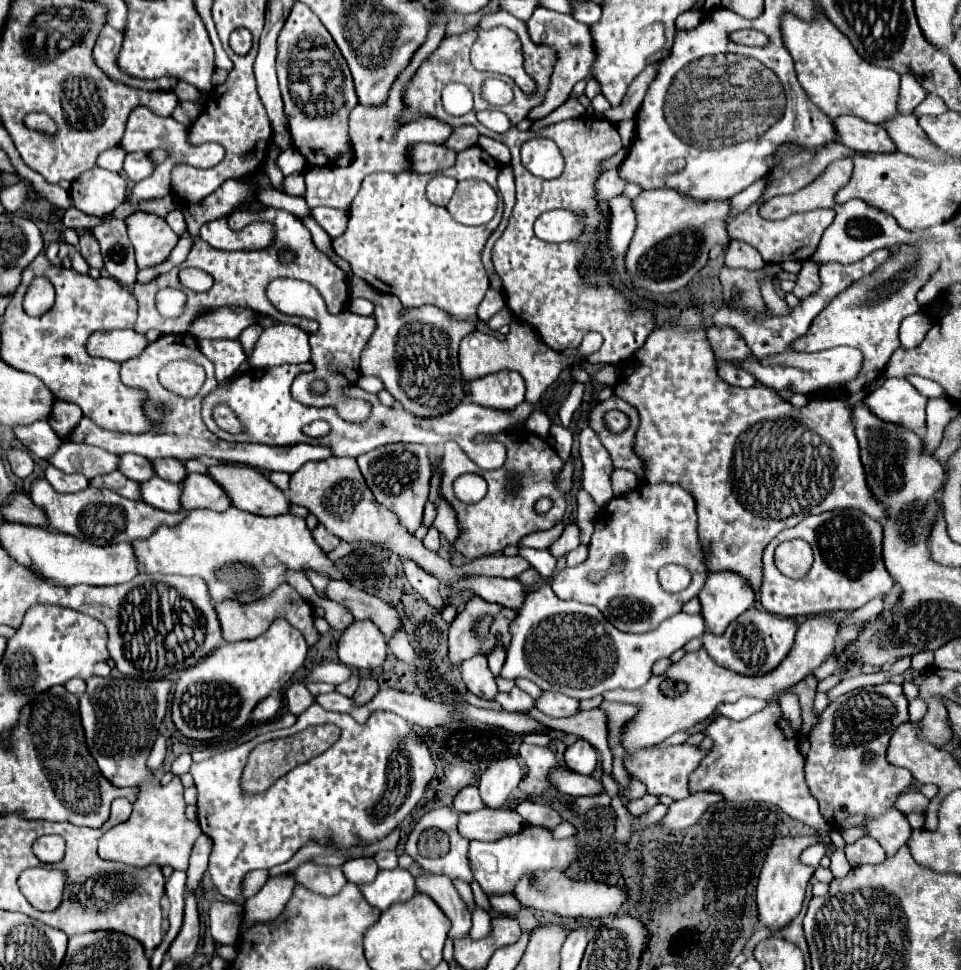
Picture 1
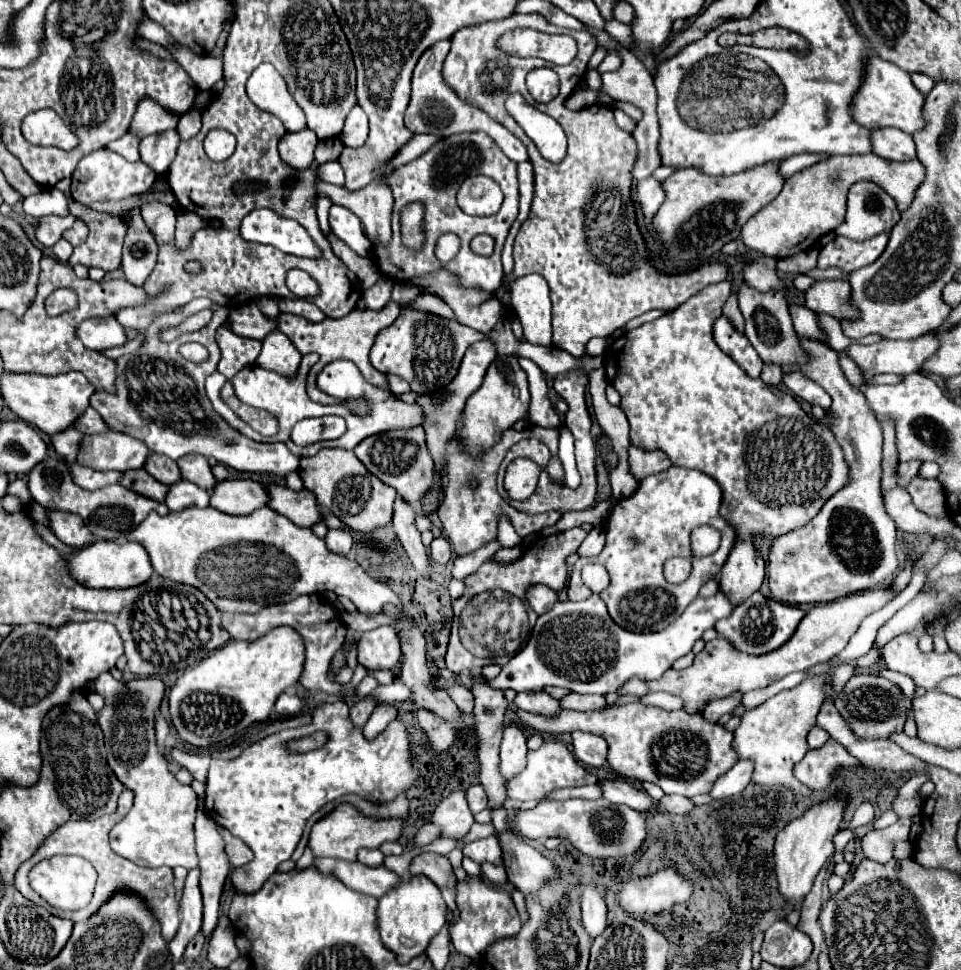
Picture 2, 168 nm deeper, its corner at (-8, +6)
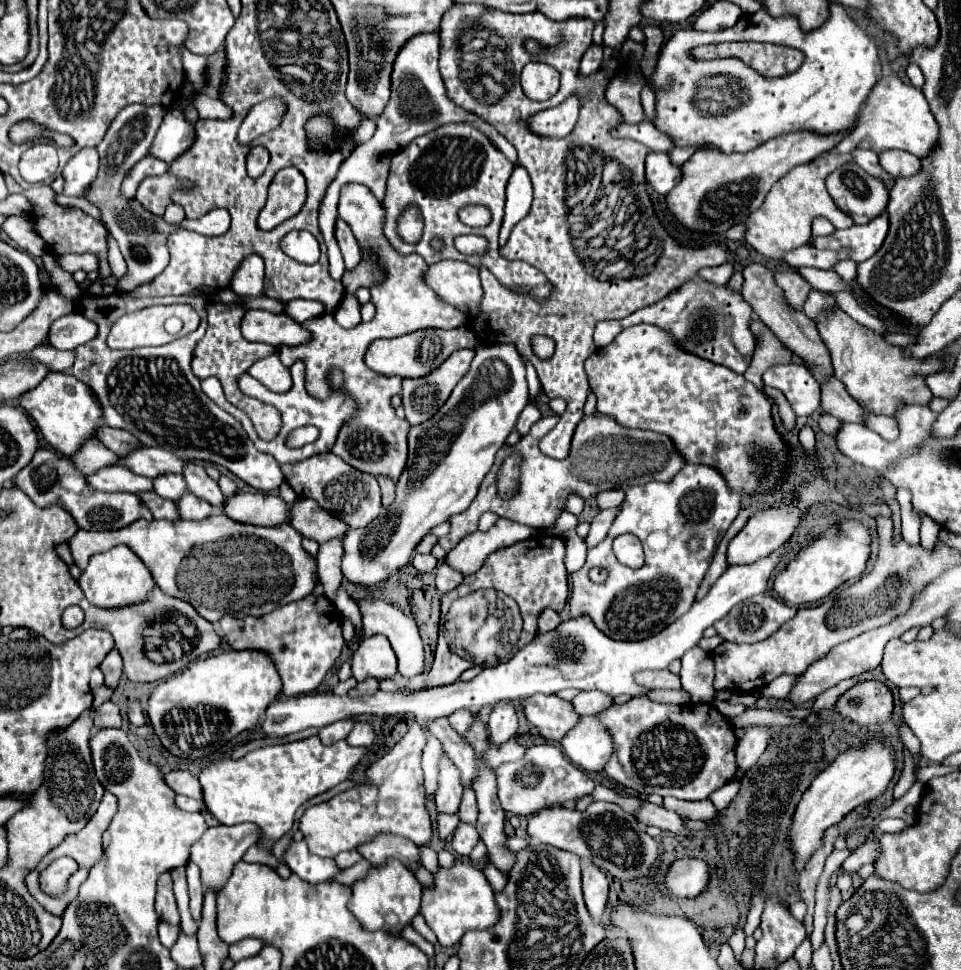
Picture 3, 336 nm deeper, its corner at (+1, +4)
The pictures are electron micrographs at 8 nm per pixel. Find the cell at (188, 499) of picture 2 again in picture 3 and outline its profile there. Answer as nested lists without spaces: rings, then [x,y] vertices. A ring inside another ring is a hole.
[[[192,493],[184,495],[184,499],[180,499],[176,505],[180,509],[182,519],[190,519],[190,521],[200,521],[200,519],[206,519],[206,517],[210,517],[214,513],[214,509],[212,509],[210,503],[198,499]]]

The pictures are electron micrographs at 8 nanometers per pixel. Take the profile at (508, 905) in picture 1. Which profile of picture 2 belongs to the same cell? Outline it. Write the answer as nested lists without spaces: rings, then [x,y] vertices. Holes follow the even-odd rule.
[[[483,863],[481,869],[483,869],[485,879],[487,879],[491,885],[495,885],[495,887],[499,887],[499,889],[503,889],[503,887],[507,885],[507,873],[505,873],[503,867],[491,865],[491,863]]]

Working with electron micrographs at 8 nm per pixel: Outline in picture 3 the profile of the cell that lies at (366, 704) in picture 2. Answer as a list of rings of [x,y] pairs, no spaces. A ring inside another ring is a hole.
[[[348,719],[346,721],[336,721],[336,723],[328,725],[328,727],[322,727],[318,737],[320,737],[322,745],[332,745],[332,743],[336,743],[340,739],[346,739],[346,735],[350,733],[352,727],[354,727],[354,721],[348,721]]]

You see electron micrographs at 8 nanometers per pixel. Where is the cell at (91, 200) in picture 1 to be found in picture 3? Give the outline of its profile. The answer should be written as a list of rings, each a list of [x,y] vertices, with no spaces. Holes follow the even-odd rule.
[[[86,147],[84,151],[78,151],[66,163],[66,167],[62,171],[62,175],[66,179],[64,195],[82,197],[88,183],[92,183],[92,179],[96,177],[96,171],[98,171],[98,151],[90,149],[90,147]]]

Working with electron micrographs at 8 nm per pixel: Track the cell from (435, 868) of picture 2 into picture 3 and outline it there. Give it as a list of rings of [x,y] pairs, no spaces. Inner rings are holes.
[[[382,833],[372,841],[358,845],[356,851],[360,851],[360,855],[372,865],[382,865],[388,857],[394,857],[402,861],[410,871],[414,871],[416,863],[420,861],[420,851],[412,841],[390,833]]]

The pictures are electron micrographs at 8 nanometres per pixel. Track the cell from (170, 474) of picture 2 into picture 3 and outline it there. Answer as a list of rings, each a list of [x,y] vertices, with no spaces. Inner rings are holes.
[[[160,475],[160,479],[154,479],[154,491],[164,499],[180,499],[188,487],[182,475]]]

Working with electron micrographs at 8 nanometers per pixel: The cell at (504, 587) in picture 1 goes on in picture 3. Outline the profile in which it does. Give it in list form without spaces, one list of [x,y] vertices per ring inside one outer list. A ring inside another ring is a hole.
[[[544,611],[544,615],[540,615],[538,619],[538,627],[540,631],[554,631],[560,625],[560,615],[556,611]]]

